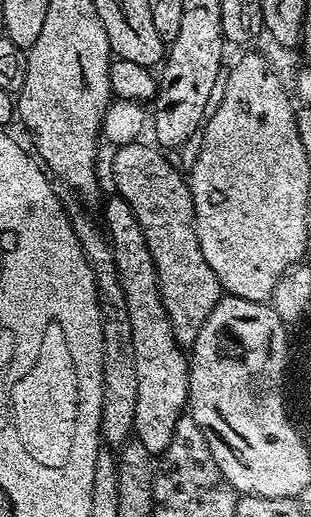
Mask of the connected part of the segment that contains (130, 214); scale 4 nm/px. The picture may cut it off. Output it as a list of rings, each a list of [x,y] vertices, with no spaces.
[[[113,194],[111,198],[103,200],[102,223],[112,245],[114,261],[118,265],[118,277],[122,281],[122,293],[126,297],[126,309],[130,313],[134,361],[138,369],[138,405],[134,405],[134,439],[135,442],[146,445],[146,449],[154,457],[159,457],[166,445],[170,445],[170,437],[174,437],[174,429],[188,405],[190,359],[185,348],[176,340],[176,334],[170,325],[170,317],[160,296],[160,285],[156,282],[154,257],[150,257],[142,225],[138,225],[134,209],[126,205],[123,197]]]

